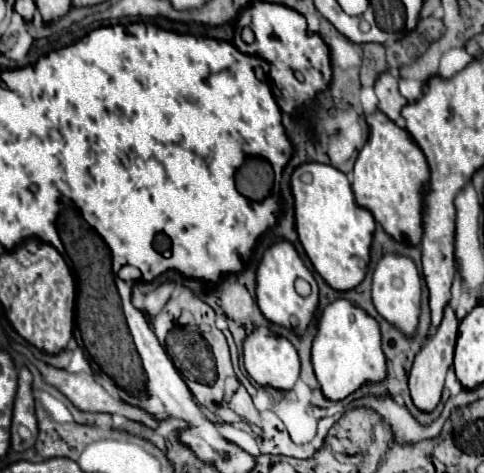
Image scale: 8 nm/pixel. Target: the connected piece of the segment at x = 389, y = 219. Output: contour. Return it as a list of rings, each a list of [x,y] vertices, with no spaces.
[[[383,112],[367,116],[367,124],[371,128],[369,140],[357,156],[353,170],[353,192],[355,200],[361,208],[367,208],[373,218],[383,226],[383,230],[397,242],[407,242],[409,246],[419,246],[423,236],[423,184],[427,184],[427,160],[419,146],[411,140],[411,136],[391,122]]]

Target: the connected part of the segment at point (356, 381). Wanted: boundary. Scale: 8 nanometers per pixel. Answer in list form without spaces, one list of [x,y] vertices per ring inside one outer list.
[[[349,300],[331,302],[321,314],[319,332],[311,348],[311,362],[323,396],[333,402],[345,400],[363,384],[383,382],[387,376],[387,364],[381,350],[379,324]]]

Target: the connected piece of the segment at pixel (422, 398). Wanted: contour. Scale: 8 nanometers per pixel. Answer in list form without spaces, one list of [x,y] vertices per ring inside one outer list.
[[[447,306],[444,308],[445,316],[443,316],[441,326],[429,336],[429,340],[425,342],[425,346],[419,350],[419,354],[415,356],[411,374],[409,374],[409,390],[411,390],[411,400],[413,404],[421,410],[421,412],[433,412],[441,400],[443,394],[443,384],[445,384],[445,376],[447,370],[453,366],[453,352],[455,352],[455,340],[459,336],[459,320],[455,318],[455,312]]]

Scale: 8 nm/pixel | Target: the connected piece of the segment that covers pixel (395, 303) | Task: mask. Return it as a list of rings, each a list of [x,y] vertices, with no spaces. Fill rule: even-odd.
[[[387,254],[379,260],[375,272],[373,272],[373,304],[377,312],[393,324],[399,332],[405,336],[415,336],[417,334],[417,324],[419,324],[419,302],[421,302],[422,276],[417,272],[415,264],[411,258],[403,256],[393,256]]]

